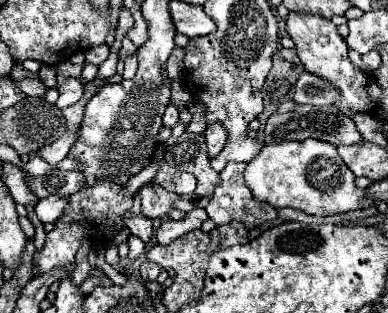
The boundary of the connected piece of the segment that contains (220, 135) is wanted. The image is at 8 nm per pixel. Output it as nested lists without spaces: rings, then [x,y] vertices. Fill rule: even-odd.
[[[220,122],[208,124],[204,136],[206,136],[206,144],[208,144],[210,158],[214,158],[224,148],[224,142],[228,140],[228,132],[224,130],[224,126],[220,126]]]

